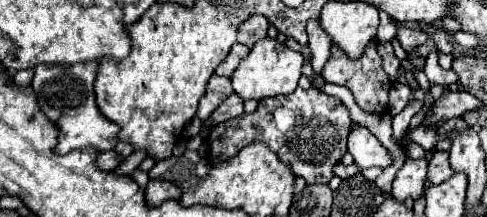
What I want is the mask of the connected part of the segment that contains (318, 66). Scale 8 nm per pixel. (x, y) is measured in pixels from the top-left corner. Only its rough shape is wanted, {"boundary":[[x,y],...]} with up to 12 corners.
{"boundary":[[318,19],[310,21],[308,47],[314,73],[330,57],[332,41]]}

